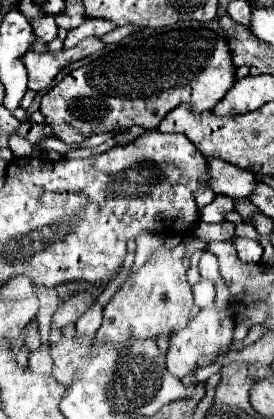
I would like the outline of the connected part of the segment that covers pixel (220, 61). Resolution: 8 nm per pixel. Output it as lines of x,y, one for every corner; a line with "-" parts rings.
143,28
133,40
125,40
117,50
107,50
103,56
89,64
69,72
57,86
51,88
41,100
41,112
51,124
53,132
65,144
77,144
93,134
105,134
119,128
143,126
155,128
161,118
179,104
191,104
195,112
211,110
235,84
235,64
229,52
229,40
209,28
185,28
185,30
155,30

